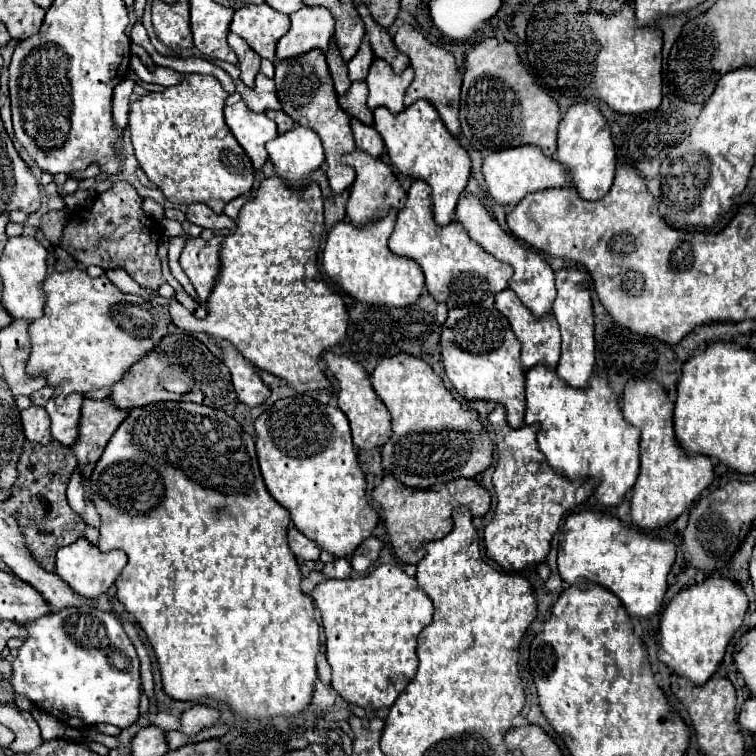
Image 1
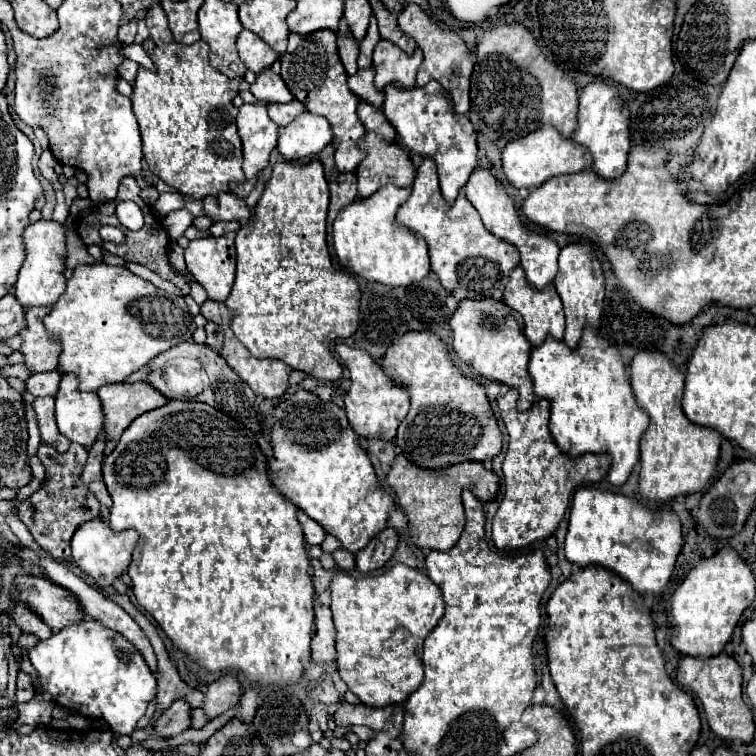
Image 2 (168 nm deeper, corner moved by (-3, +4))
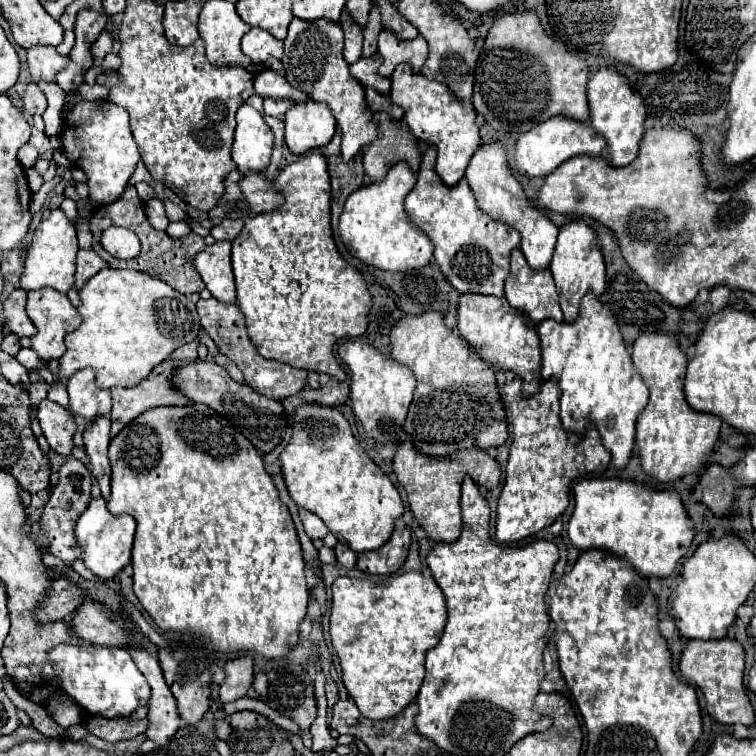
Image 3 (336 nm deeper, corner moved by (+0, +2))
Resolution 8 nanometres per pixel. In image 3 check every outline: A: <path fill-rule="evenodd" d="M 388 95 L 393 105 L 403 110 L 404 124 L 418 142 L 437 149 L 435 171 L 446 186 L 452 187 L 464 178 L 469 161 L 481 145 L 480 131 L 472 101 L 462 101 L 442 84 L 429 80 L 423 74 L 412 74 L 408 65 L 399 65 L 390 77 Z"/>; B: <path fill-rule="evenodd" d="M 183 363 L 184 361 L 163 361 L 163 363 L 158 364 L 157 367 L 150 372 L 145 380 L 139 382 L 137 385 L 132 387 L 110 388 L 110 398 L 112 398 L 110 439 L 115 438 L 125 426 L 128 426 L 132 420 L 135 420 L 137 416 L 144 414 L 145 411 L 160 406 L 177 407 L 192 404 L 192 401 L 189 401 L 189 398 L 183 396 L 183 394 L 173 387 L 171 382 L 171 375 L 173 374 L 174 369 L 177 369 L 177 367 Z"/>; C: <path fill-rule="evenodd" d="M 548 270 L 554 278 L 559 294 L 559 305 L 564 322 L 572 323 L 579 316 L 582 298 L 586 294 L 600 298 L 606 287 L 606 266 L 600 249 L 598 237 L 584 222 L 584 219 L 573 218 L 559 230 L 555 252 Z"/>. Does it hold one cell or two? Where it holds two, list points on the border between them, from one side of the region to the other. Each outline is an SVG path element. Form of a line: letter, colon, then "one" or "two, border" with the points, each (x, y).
A: one
B: one
C: one

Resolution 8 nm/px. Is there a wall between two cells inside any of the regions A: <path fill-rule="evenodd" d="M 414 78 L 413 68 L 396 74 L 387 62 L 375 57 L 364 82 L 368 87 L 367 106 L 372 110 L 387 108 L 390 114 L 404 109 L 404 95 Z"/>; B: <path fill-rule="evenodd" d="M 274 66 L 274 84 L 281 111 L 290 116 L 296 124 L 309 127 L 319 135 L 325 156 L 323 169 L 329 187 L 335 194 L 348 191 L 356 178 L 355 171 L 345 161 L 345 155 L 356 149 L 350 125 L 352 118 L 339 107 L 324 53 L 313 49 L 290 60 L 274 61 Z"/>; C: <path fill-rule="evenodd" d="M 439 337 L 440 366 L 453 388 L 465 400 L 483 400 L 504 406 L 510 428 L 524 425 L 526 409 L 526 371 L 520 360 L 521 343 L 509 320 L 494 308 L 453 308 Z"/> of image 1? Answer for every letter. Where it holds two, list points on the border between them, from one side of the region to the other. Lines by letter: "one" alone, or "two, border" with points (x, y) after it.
A: one
B: one
C: one

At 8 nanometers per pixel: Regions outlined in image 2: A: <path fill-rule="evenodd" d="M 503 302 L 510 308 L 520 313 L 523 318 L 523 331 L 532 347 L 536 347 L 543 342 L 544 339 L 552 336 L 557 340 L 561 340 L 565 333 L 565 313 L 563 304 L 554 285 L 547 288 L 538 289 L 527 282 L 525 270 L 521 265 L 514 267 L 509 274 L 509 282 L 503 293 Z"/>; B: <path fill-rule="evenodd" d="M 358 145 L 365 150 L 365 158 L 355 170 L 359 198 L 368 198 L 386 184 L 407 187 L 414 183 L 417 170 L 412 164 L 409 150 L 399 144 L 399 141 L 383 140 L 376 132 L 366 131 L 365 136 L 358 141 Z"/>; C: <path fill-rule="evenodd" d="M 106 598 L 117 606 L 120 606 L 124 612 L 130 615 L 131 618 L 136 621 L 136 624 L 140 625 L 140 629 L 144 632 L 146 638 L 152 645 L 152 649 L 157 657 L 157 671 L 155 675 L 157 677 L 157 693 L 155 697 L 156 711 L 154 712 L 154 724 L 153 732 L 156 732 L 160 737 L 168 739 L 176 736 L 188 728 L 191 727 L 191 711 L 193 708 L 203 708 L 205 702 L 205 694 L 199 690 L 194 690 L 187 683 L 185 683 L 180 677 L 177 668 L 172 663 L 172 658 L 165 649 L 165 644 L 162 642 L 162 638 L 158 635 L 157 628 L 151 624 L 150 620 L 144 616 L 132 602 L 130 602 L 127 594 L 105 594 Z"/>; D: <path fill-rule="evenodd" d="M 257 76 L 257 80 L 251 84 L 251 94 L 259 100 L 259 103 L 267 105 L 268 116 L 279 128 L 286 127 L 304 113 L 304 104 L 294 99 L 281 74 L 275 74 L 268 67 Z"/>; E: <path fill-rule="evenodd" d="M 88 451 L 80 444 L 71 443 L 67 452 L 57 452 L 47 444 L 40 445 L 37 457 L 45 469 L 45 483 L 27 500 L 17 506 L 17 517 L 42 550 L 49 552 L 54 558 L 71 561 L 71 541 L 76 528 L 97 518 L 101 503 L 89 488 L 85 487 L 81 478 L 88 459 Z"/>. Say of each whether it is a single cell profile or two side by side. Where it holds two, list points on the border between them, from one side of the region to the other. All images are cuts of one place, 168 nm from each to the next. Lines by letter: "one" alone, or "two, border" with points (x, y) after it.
A: one
B: one
C: two, border (193, 707), (182, 696), (179, 696), (157, 721)
D: two, border (293, 99), (286, 102), (270, 102), (266, 104)
E: one

